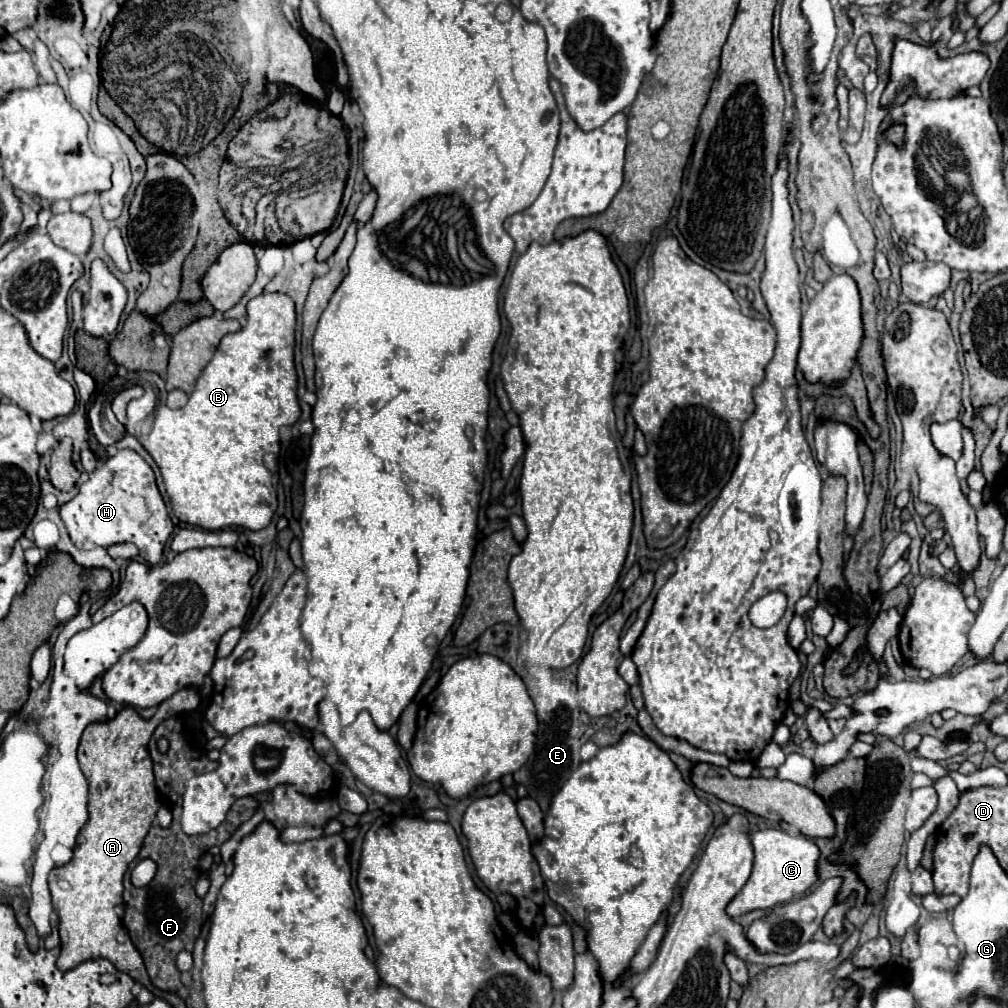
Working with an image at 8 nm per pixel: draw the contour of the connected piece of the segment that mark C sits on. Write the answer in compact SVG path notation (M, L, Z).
M762 829L752 835L752 849L754 849L754 869L748 883L742 891L728 903L726 913L736 919L754 909L770 909L780 903L792 901L794 897L804 895L810 885L816 881L816 857L818 847L804 839L788 835L782 829Z

